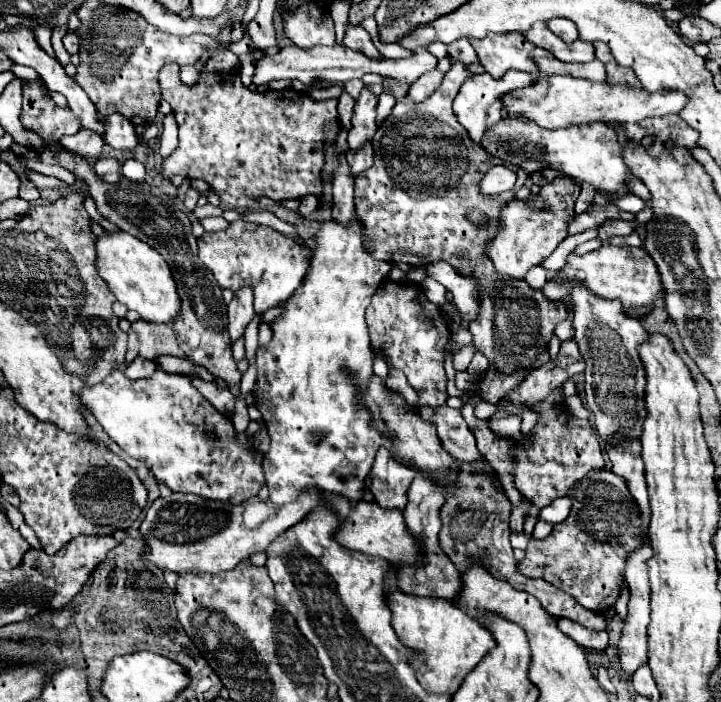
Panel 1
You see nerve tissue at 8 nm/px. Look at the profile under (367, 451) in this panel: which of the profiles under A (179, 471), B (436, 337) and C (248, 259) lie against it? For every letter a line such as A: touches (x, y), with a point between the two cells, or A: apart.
A: touches (262, 469)
B: touches (365, 314)
C: touches (303, 278)

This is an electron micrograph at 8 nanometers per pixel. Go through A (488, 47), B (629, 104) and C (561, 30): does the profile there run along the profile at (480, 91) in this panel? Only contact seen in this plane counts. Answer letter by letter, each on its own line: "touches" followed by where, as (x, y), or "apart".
A: touches (512, 69)
B: touches (513, 91)
C: apart

